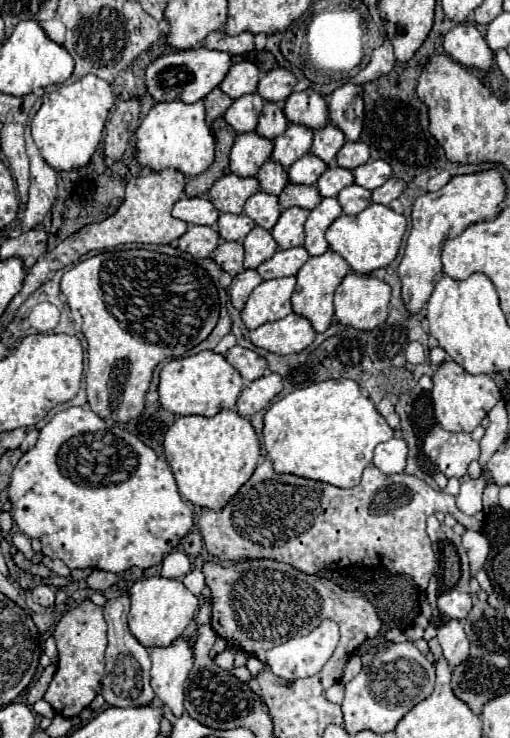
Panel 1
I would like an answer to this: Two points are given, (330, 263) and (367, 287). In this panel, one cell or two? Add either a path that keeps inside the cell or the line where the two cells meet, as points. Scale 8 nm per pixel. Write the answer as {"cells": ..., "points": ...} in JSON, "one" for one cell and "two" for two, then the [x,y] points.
{"cells":"two","points":[[334,320],[335,308],[333,305],[333,299],[336,288],[338,288],[338,286],[342,283],[342,280],[349,273],[351,273],[351,271]]}

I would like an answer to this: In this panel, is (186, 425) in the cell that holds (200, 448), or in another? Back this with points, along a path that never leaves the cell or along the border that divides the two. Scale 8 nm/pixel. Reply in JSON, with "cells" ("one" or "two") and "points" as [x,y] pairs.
{"cells":"one","points":[[186,440]]}

